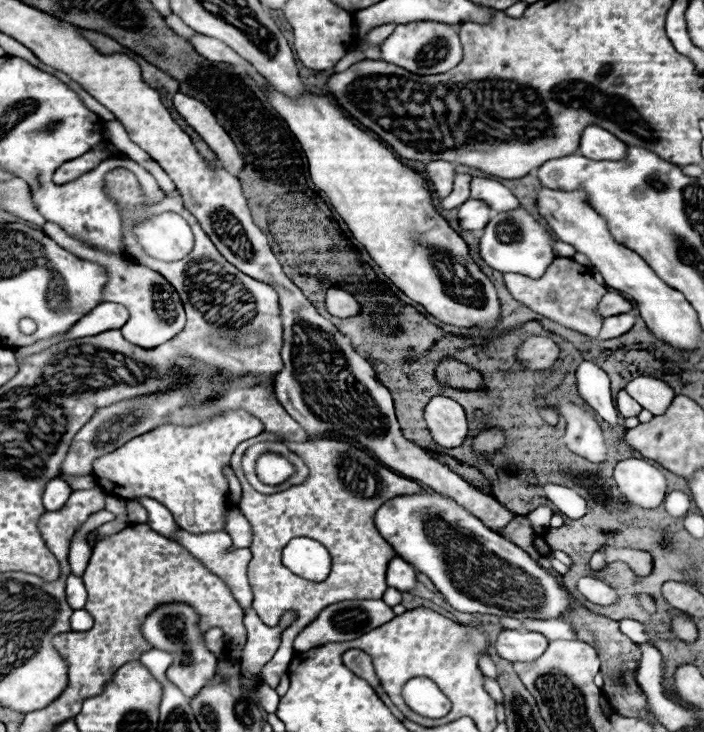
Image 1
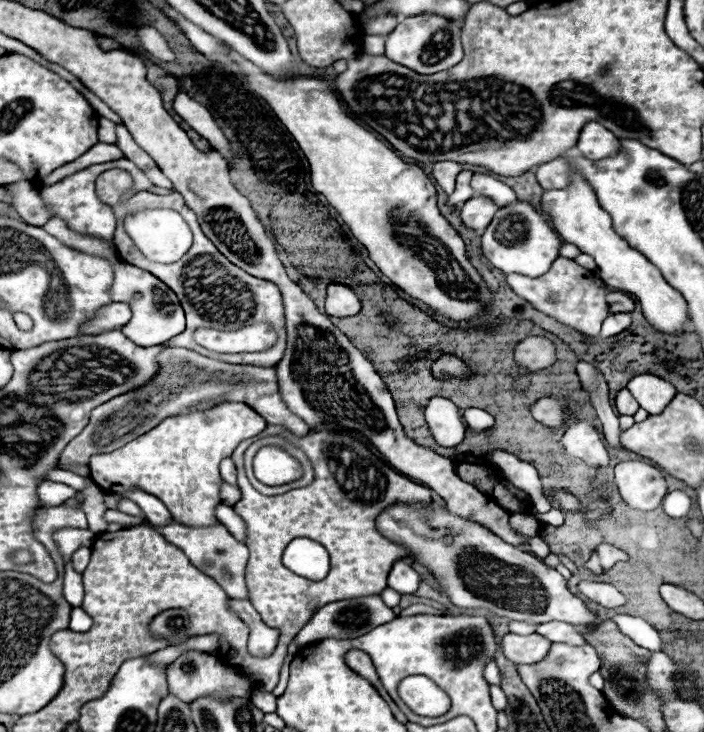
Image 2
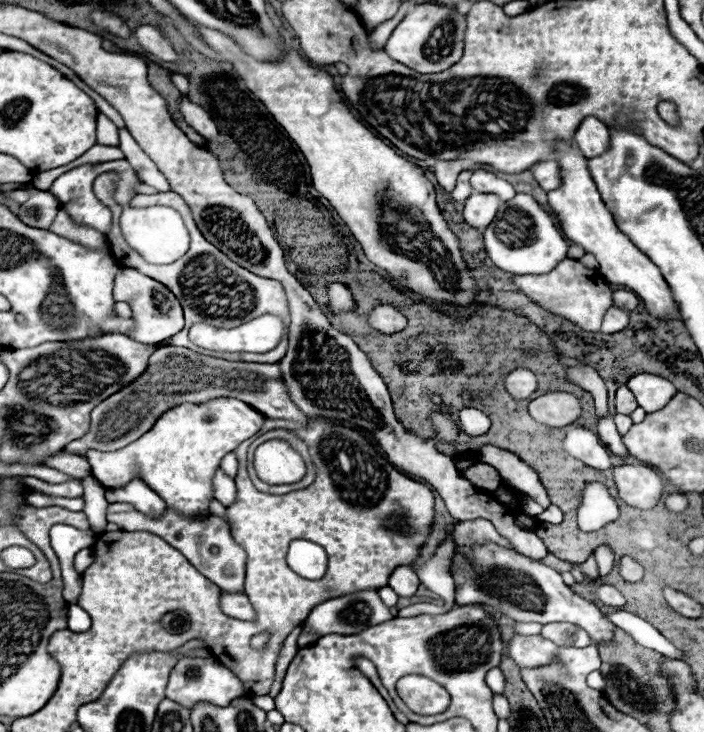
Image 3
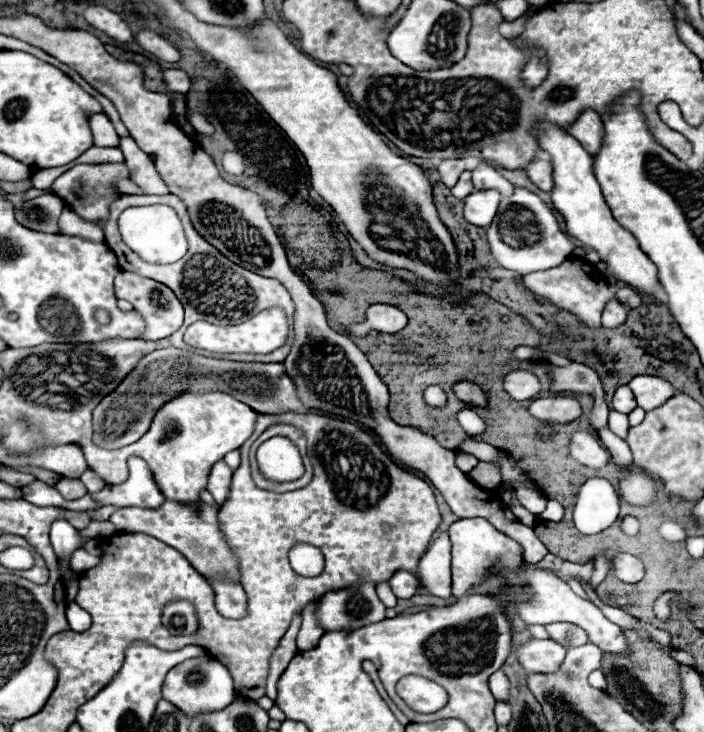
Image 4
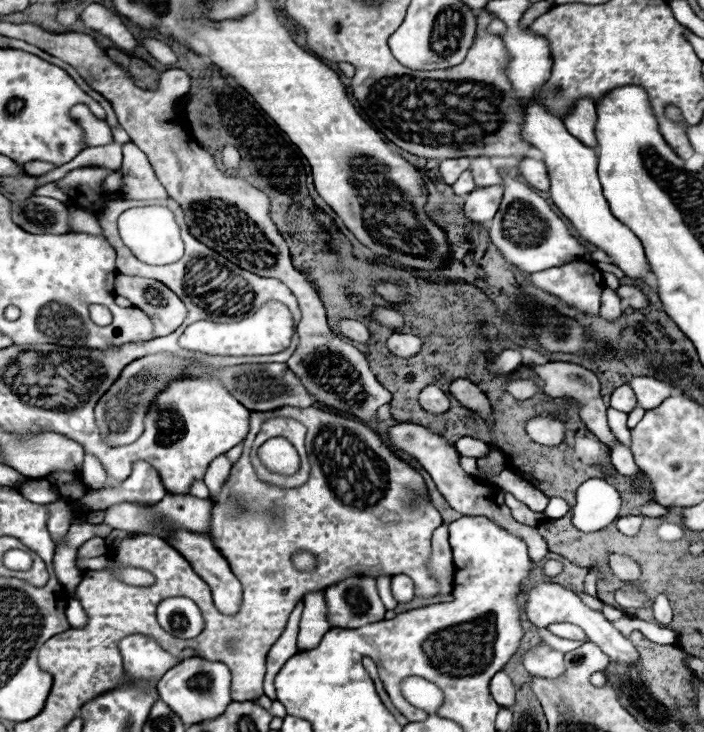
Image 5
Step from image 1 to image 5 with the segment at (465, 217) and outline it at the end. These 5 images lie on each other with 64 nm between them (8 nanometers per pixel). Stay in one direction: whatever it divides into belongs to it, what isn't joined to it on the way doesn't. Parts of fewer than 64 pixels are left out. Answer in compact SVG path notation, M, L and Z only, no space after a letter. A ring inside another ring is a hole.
M484 186L476 188L466 196L464 212L470 220L476 220L480 224L488 222L494 218L494 214L500 208L502 200L502 186Z

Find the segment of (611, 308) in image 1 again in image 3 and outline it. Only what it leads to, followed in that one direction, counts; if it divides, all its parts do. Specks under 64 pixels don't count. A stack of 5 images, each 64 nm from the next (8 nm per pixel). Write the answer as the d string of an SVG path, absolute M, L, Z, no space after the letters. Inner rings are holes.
M616 290L614 292L614 306L624 308L624 310L634 310L638 306L638 296L630 290Z

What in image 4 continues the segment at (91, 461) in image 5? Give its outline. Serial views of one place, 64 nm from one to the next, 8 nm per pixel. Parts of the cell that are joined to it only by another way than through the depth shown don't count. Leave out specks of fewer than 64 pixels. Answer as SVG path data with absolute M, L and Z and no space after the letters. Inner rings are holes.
M88 466L86 472L80 476L80 480L82 480L84 486L86 486L88 490L92 490L92 492L100 492L100 490L106 486L106 482L100 478L100 474L94 472L90 466Z

